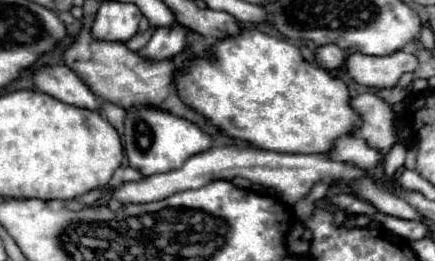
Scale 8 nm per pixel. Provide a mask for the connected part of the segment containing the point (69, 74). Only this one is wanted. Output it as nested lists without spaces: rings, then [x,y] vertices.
[[[45,65],[35,69],[33,83],[41,93],[47,93],[63,103],[85,109],[101,107],[101,101],[91,93],[91,89],[65,65]]]

